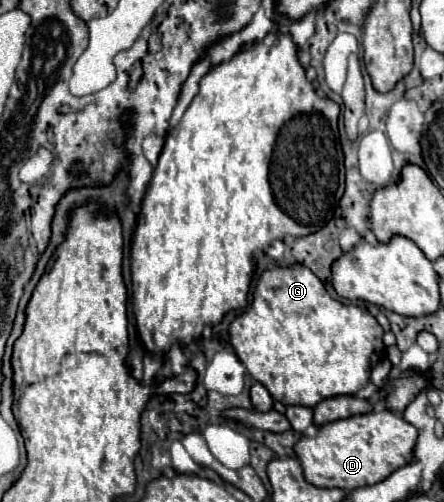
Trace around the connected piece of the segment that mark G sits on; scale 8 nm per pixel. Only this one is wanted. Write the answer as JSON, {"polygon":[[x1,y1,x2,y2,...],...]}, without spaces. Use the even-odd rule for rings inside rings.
{"polygon":[[297,263,289,267,275,265,261,273,253,303,249,311,231,321,229,337,249,375,263,383,271,397,283,405,315,407,319,401,333,395,355,395,369,383,371,361,379,361,385,353,383,329,377,319,359,305,343,305,335,301,319,277]]}

